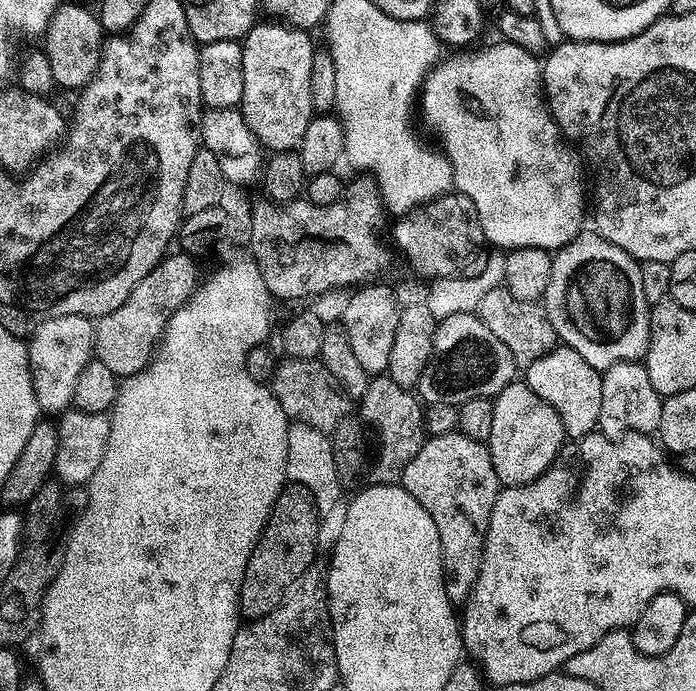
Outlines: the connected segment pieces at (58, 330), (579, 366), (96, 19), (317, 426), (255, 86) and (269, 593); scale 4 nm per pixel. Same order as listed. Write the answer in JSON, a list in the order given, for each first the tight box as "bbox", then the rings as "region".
[{"bbox":[27,314,96,413],"region":[[[66,314],[65,316],[50,316],[39,321],[41,324],[32,332],[32,337],[27,337],[28,365],[34,382],[34,394],[38,398],[41,413],[63,413],[73,407],[74,385],[78,382],[78,374],[86,370],[88,363],[94,359],[96,351],[96,326],[89,317],[82,314]]]},{"bbox":[526,346,602,440],"region":[[[557,346],[526,369],[526,382],[542,402],[550,402],[550,406],[554,406],[558,418],[562,418],[568,440],[577,440],[597,431],[602,414],[602,372],[590,366],[582,354],[573,348]]]},{"bbox":[42,2,106,89],"region":[[[62,2],[56,8],[48,31],[42,37],[42,55],[50,62],[57,89],[82,89],[91,82],[100,65],[100,56],[104,52],[106,33],[100,25],[100,17],[95,11],[83,8],[80,4]]]},{"bbox":[270,358,350,433],"region":[[[284,358],[279,361],[270,381],[272,393],[278,398],[278,406],[286,413],[289,421],[305,424],[319,432],[333,433],[337,426],[350,415],[350,398],[338,386],[334,374],[326,370],[319,358]]]},{"bbox":[238,22,314,153],"region":[[[258,22],[243,38],[242,98],[238,107],[242,118],[246,118],[246,126],[254,130],[254,136],[269,153],[296,152],[314,115],[310,102],[310,58],[314,43],[303,28],[294,28],[287,22],[268,23],[272,24]]]},{"bbox":[238,483,322,621],"region":[[[289,483],[278,494],[258,542],[246,562],[246,574],[240,587],[238,612],[245,621],[261,620],[280,605],[284,593],[300,575],[313,567],[316,539],[320,536],[322,514],[316,509],[310,490]]]}]

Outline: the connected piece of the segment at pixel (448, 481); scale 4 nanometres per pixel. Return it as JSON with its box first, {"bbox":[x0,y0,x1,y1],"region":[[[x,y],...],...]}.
{"bbox":[399,430,502,606],"region":[[[458,430],[429,435],[422,450],[410,458],[399,483],[412,495],[414,502],[430,514],[442,542],[446,594],[453,606],[462,606],[474,590],[474,582],[478,582],[490,514],[502,487],[498,474],[494,474],[487,443],[466,438],[466,434]]]}

